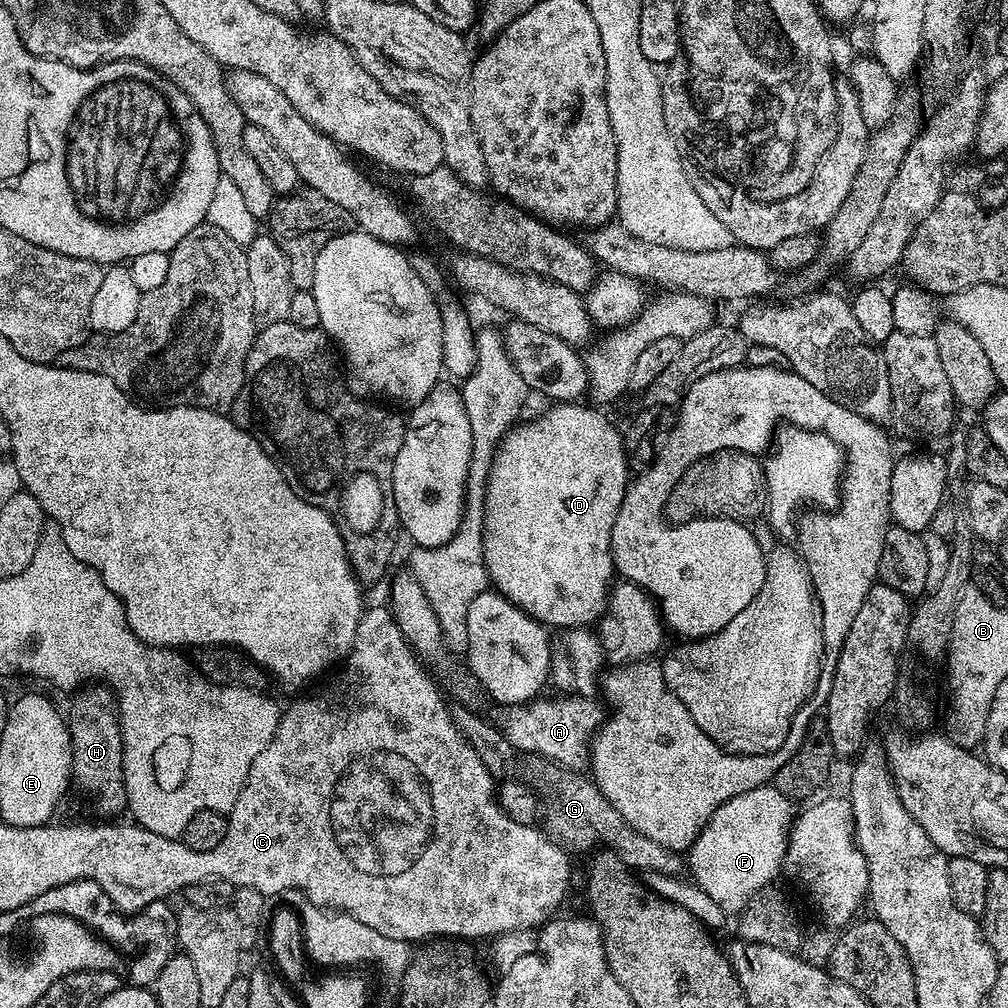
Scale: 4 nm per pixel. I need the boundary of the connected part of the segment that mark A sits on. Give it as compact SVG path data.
M578 694L582 696L562 696L560 698L546 698L547 696L540 696L534 700L529 700L526 704L514 704L505 707L501 712L499 725L502 727L501 731L509 744L513 747L516 752L524 752L523 754L542 756L545 759L550 760L552 763L560 764L564 768L567 768L571 771L579 771L589 763L590 760L590 746L589 742L591 741L592 736L595 735L597 729L600 728L600 725L604 723L606 719L606 710L604 712L603 708L592 698L586 698L584 694Z

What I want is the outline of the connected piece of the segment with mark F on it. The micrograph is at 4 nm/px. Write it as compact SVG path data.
M771 783L746 790L718 806L686 853L687 867L692 867L697 886L722 911L739 914L752 895L769 887L780 867L785 867L793 819L793 801Z

